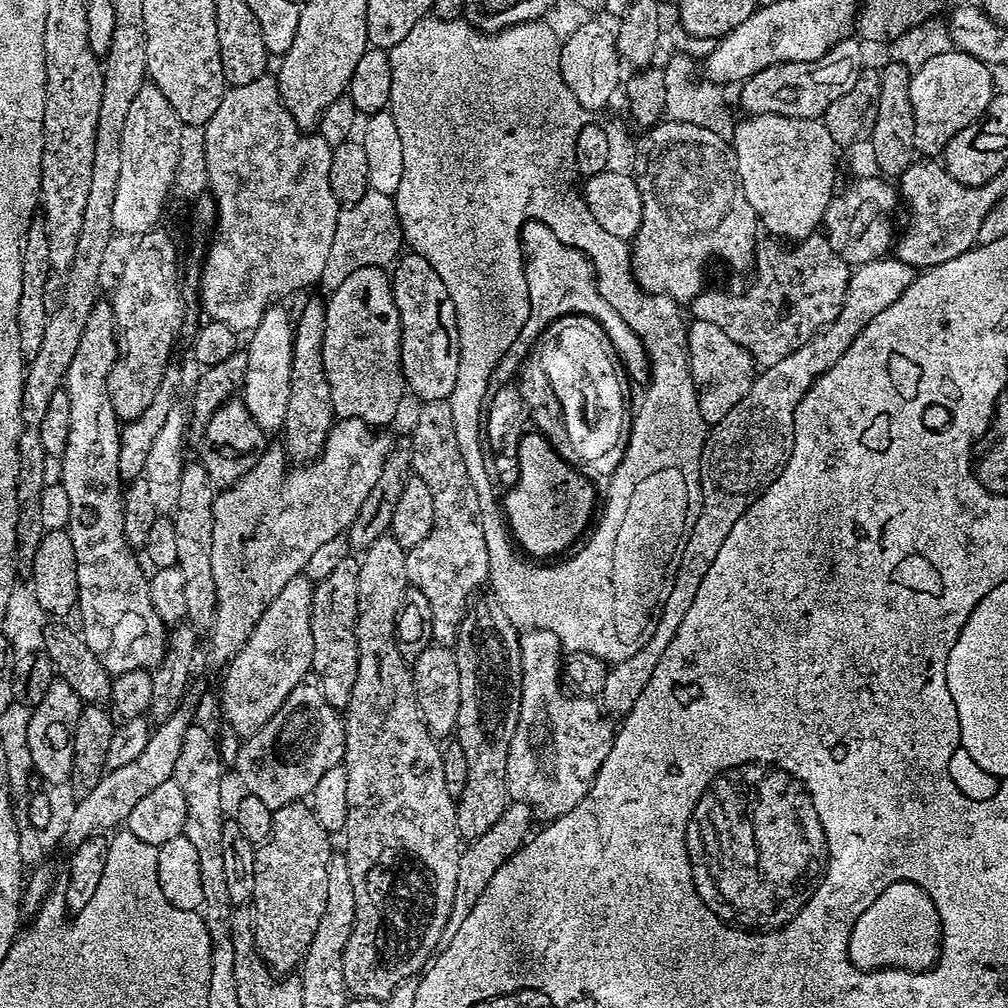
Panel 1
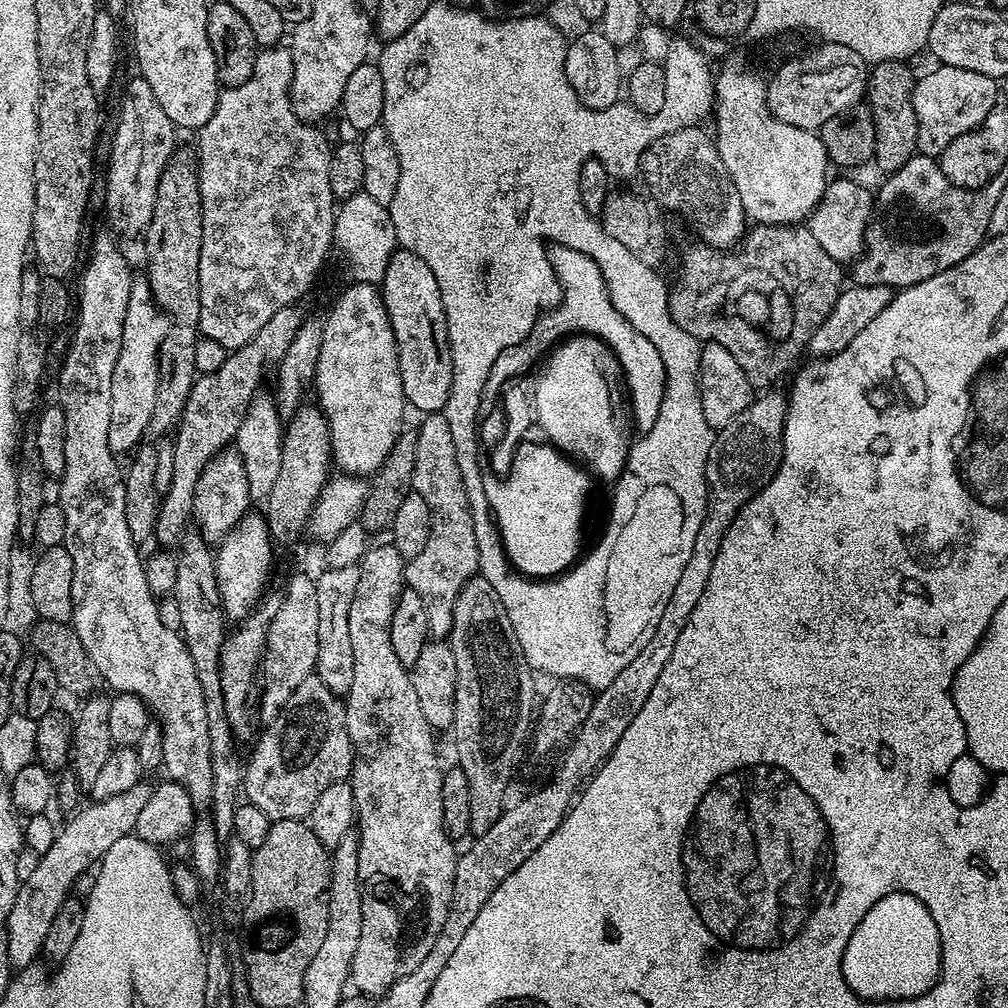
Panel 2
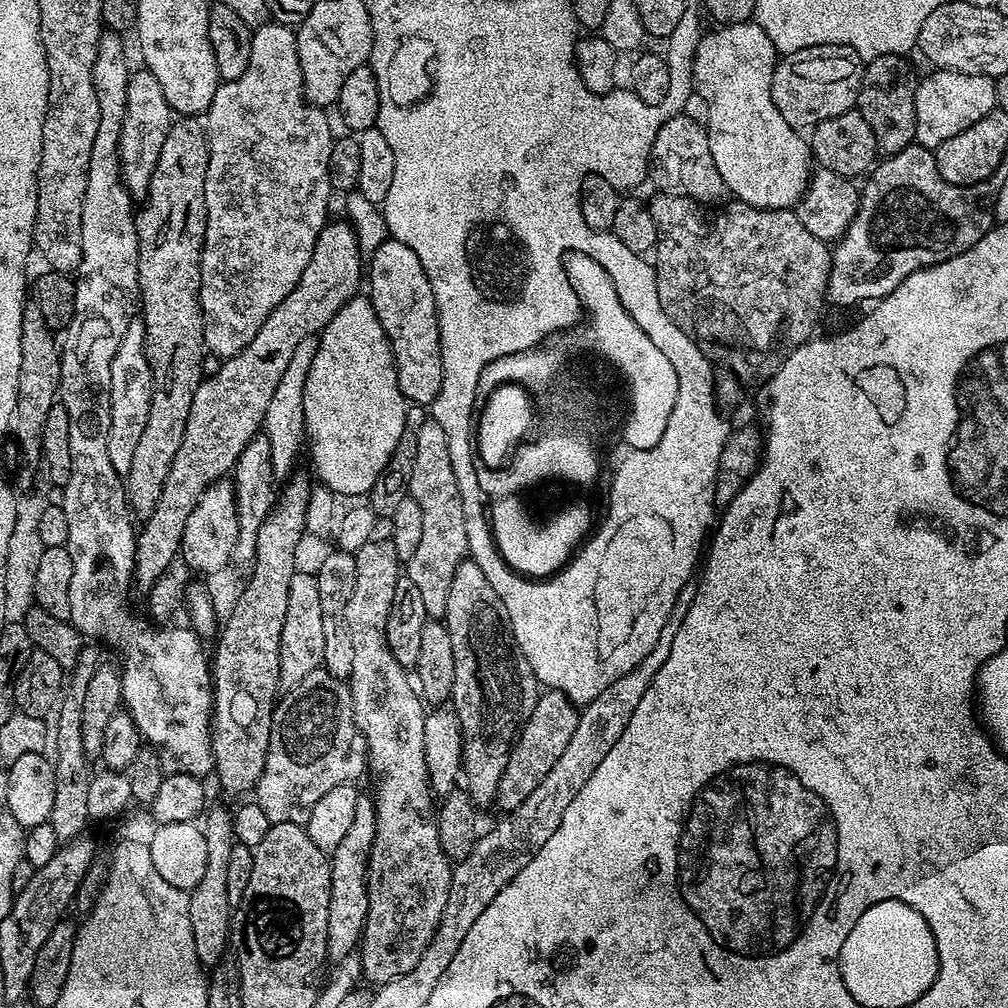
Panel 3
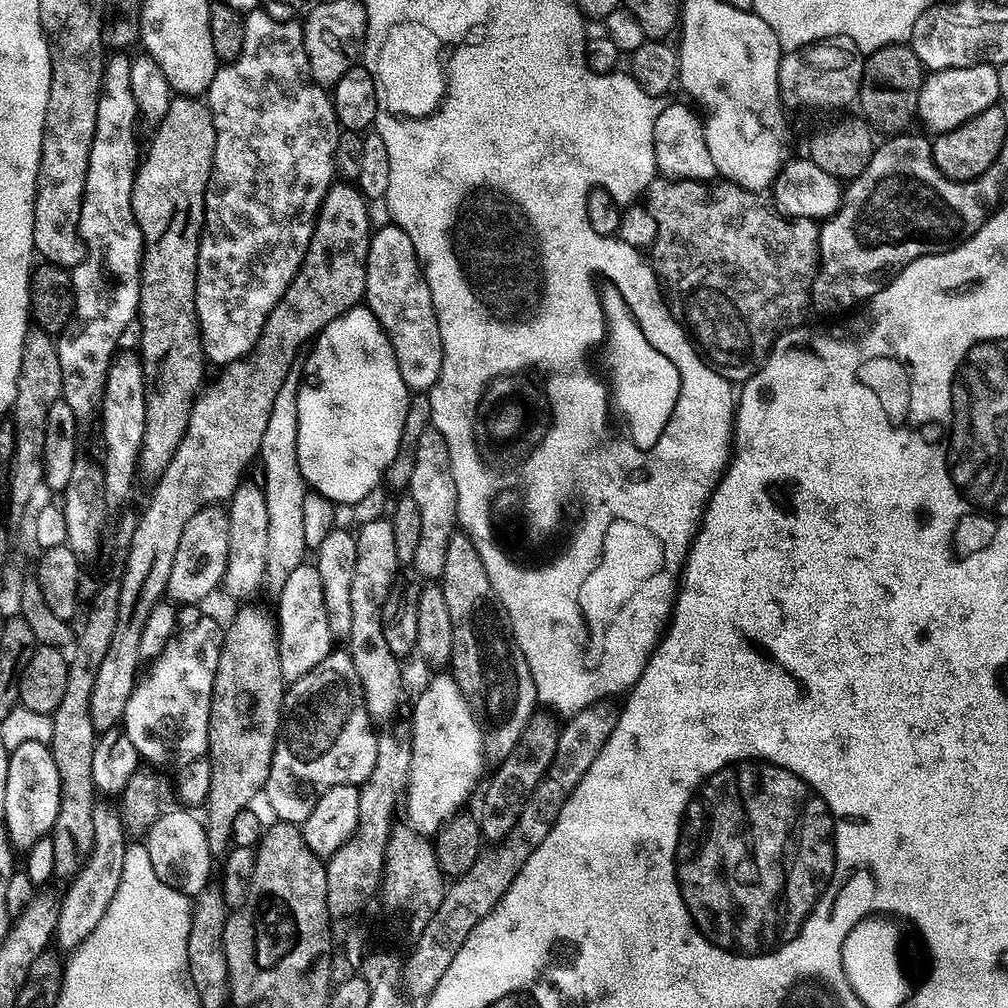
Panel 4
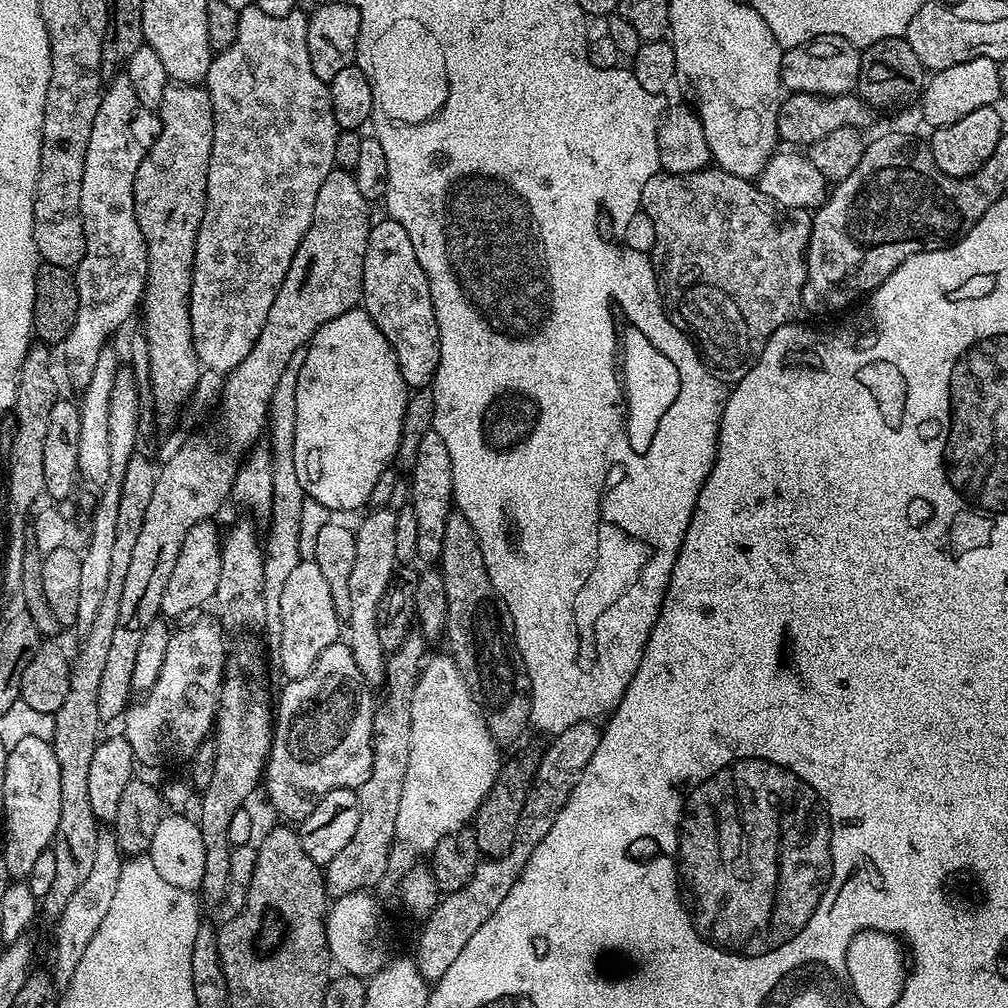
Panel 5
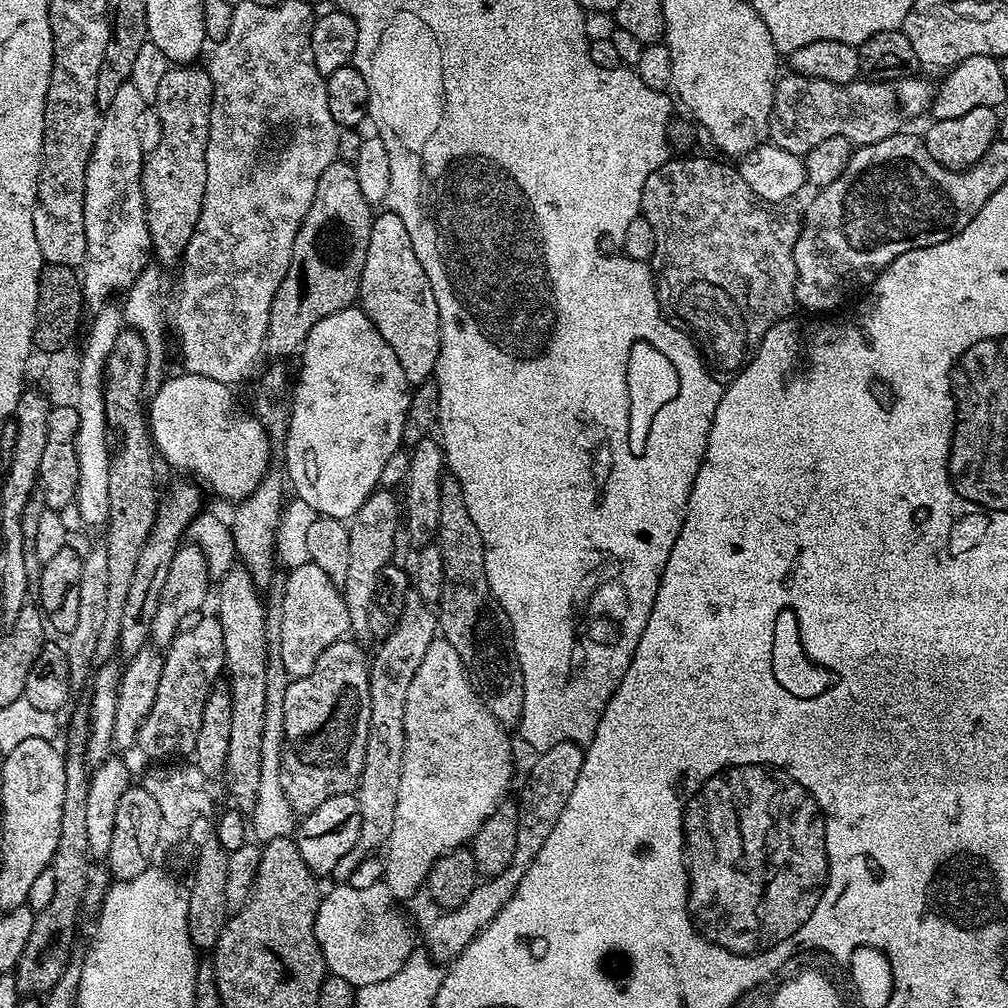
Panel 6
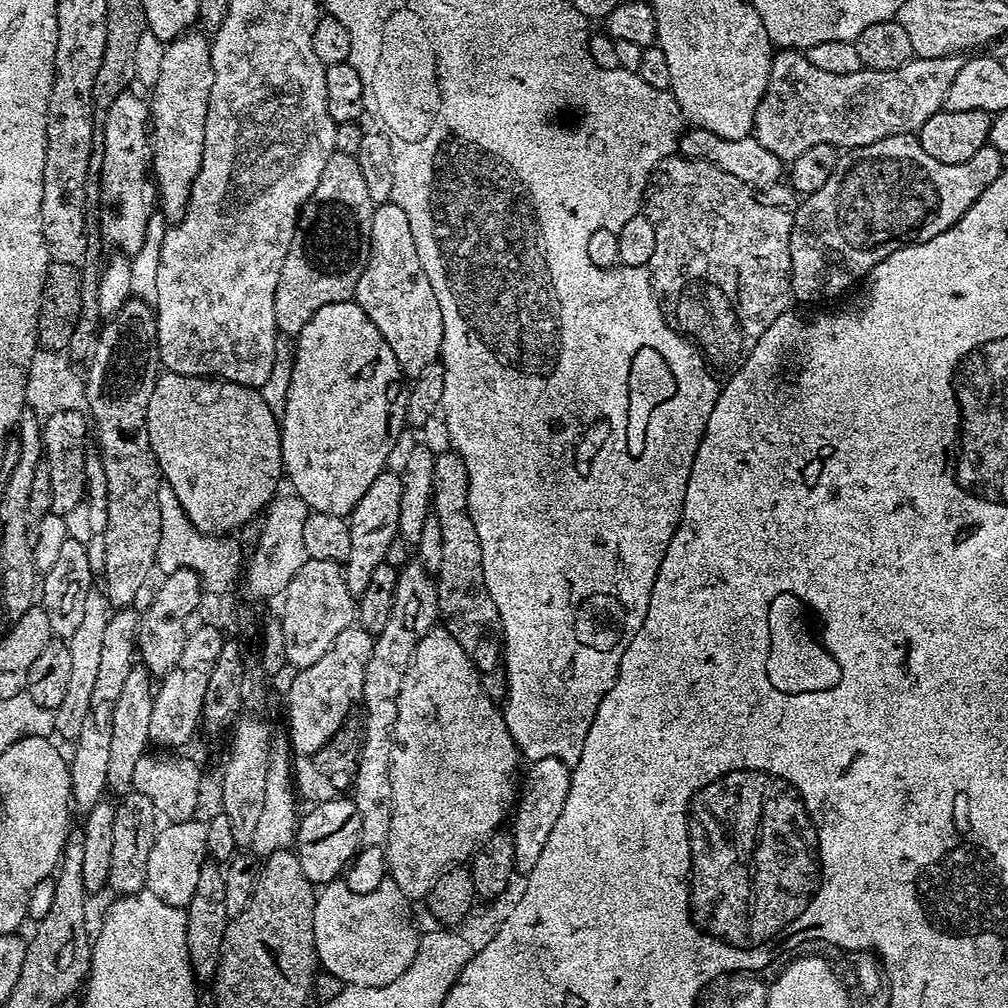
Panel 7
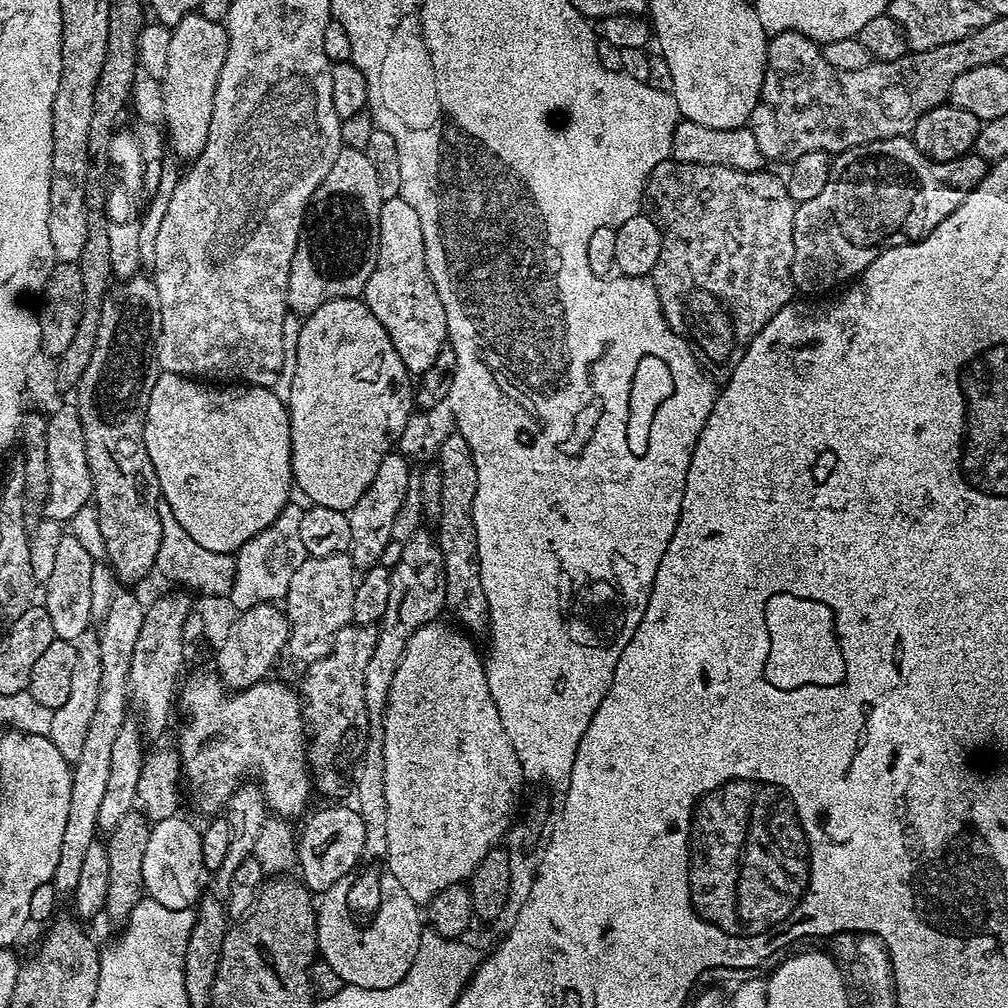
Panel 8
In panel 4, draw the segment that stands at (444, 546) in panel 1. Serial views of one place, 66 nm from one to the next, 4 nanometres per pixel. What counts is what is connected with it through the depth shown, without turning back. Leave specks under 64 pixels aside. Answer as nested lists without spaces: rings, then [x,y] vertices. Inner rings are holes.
[[[430,426],[422,430],[422,438],[418,438],[418,446],[414,452],[414,474],[410,474],[407,491],[414,498],[414,502],[418,502],[418,514],[422,514],[422,535],[418,538],[418,550],[414,550],[411,567],[416,569],[416,573],[421,578],[428,578],[428,576],[439,578],[444,573],[446,548],[452,538],[452,533],[457,531],[458,521],[456,518],[456,487],[450,470],[450,450],[446,446],[446,438],[442,438],[437,428]]]

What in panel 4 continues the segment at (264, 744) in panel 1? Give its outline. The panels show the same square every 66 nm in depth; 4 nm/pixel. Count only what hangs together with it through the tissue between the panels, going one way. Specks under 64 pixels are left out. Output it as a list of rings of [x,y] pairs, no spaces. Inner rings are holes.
[[[334,650],[310,674],[291,681],[284,694],[280,711],[280,729],[276,732],[274,758],[270,762],[270,774],[264,784],[263,799],[268,799],[277,821],[302,826],[310,818],[310,810],[330,790],[330,786],[362,785],[370,778],[374,762],[378,758],[378,732],[372,729],[373,717],[368,714],[364,691],[358,682],[358,674],[352,665],[352,656],[346,650]]]

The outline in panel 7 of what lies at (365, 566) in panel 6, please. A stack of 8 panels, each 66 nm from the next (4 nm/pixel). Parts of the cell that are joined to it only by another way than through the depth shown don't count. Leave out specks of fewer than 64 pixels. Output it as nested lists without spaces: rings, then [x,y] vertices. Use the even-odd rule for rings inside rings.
[[[385,470],[378,474],[374,482],[370,482],[370,490],[362,494],[358,506],[354,506],[351,516],[347,517],[350,530],[350,554],[343,561],[344,577],[346,584],[350,586],[350,594],[353,598],[359,598],[374,570],[384,563],[386,550],[390,550],[390,542],[398,539],[400,527],[398,526],[398,514],[402,506],[402,486],[404,485],[399,471]]]

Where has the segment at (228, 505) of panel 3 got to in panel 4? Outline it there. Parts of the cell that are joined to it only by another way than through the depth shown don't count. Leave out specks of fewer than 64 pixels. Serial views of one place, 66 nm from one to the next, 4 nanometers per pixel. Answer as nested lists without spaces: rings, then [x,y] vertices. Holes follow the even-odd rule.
[[[220,506],[201,508],[198,514],[194,514],[194,518],[190,518],[190,522],[186,522],[186,530],[182,530],[182,539],[174,553],[174,566],[170,566],[166,593],[169,601],[180,606],[196,604],[206,599],[216,587],[219,589],[223,585],[229,535],[228,513]]]

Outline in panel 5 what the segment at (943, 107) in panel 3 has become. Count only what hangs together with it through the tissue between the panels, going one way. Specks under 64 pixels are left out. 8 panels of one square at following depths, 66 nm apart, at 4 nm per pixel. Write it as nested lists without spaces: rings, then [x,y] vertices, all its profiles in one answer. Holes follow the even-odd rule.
[[[974,58],[970,62],[962,62],[958,66],[941,68],[927,77],[919,97],[920,112],[928,123],[929,129],[950,126],[950,122],[958,122],[958,118],[966,118],[973,110],[982,110],[982,106],[993,106],[1001,99],[998,82],[999,63],[990,58]]]

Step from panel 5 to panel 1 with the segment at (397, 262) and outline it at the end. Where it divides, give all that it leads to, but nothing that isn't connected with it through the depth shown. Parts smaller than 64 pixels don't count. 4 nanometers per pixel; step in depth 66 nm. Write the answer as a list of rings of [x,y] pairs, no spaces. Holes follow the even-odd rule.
[[[416,263],[398,269],[396,276],[391,277],[394,306],[398,308],[400,319],[400,371],[404,373],[404,382],[411,395],[413,392],[424,404],[442,404],[451,401],[458,382],[458,322],[450,294],[446,294],[446,286],[442,286],[442,278],[438,278],[429,264]]]

